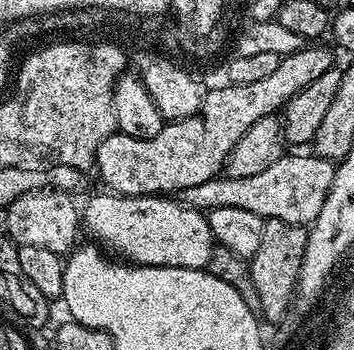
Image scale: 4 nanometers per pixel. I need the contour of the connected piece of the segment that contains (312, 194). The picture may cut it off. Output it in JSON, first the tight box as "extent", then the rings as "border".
{"extent":[181,152,335,227],"border":[[[306,152],[283,153],[280,160],[256,176],[219,176],[204,180],[204,184],[195,184],[181,191],[181,201],[203,212],[216,208],[244,208],[248,212],[256,212],[256,216],[264,219],[284,220],[288,224],[309,227],[316,216],[320,216],[320,208],[324,208],[328,188],[332,188],[335,163],[329,158],[319,158],[313,152],[302,153]]]}

